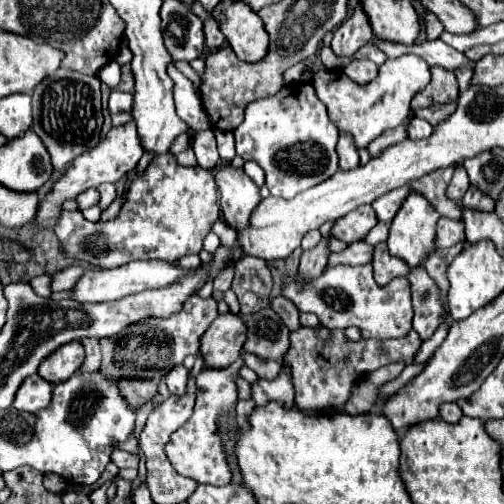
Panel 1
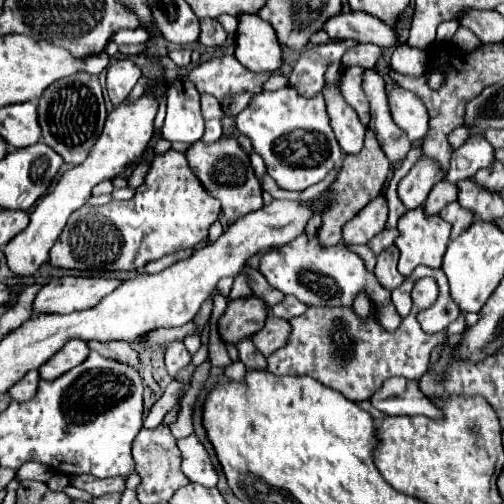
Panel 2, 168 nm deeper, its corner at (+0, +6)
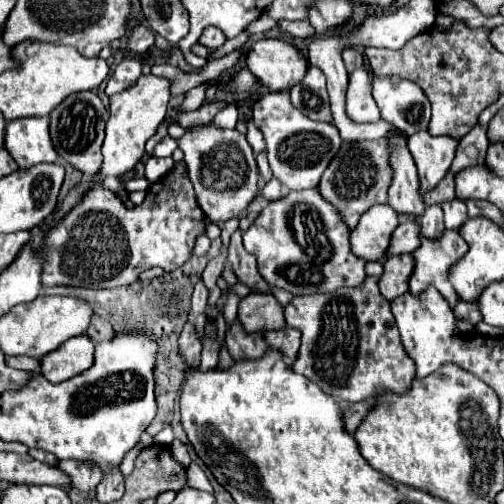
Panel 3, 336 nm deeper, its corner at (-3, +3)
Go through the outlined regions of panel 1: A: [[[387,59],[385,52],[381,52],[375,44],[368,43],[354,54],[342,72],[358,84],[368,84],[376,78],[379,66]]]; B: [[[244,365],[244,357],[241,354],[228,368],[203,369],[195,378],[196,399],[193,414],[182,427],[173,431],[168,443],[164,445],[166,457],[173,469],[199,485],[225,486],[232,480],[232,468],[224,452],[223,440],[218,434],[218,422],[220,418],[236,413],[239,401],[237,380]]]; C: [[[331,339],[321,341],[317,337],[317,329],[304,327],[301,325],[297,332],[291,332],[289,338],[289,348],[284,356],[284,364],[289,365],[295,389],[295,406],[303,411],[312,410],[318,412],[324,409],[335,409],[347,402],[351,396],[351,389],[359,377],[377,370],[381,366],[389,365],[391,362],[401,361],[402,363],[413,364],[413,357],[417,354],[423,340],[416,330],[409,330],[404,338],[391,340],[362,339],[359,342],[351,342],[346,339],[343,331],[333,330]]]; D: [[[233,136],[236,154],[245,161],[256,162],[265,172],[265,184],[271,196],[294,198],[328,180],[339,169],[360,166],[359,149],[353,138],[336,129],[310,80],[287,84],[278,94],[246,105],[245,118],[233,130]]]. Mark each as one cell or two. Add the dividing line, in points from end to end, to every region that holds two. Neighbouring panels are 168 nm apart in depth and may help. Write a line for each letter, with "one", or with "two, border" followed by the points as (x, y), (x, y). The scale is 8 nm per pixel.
A: two, border (353, 59), (366, 58), (373, 61), (378, 67)
B: one
C: one
D: two, border (339, 133), (334, 149), (339, 168)

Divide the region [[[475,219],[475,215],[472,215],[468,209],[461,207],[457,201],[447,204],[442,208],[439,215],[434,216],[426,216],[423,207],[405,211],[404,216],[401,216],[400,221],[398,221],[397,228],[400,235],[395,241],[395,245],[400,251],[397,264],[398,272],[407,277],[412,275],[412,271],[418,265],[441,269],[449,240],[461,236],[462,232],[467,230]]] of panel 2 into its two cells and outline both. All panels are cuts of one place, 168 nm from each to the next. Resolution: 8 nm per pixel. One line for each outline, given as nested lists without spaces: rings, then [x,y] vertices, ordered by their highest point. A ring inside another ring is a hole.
[[[457,201],[447,204],[442,208],[439,213],[440,218],[452,224],[451,239],[461,236],[464,230],[467,230],[472,224],[472,221],[476,219],[472,212],[468,209],[461,207]]]
[[[420,207],[405,211],[404,216],[401,216],[398,221],[397,228],[400,231],[400,235],[395,241],[395,245],[400,251],[397,269],[402,276],[412,275],[412,271],[418,265],[441,269],[443,256],[446,253],[449,240],[451,240],[452,224],[440,218],[439,215],[426,216],[423,207]]]

